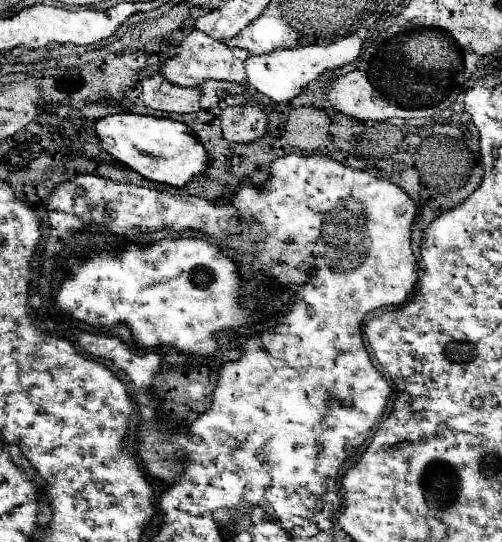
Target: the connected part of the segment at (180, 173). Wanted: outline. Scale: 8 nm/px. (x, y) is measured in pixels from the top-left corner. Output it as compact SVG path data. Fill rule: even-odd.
M135 113L105 115L95 121L95 133L103 151L155 183L183 187L193 175L203 173L207 167L207 153L203 145L187 125L173 119Z

